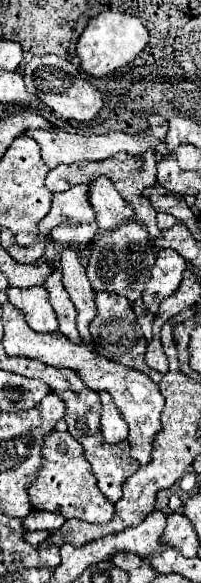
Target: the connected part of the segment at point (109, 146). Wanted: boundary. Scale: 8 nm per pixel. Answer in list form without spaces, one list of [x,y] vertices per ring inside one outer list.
[[[27,131],[29,137],[33,137],[39,147],[41,147],[41,153],[43,153],[43,159],[45,163],[49,165],[49,169],[61,165],[61,163],[77,163],[77,161],[101,161],[101,159],[109,159],[113,157],[115,153],[127,153],[127,155],[139,155],[139,153],[145,153],[149,149],[157,151],[159,155],[167,155],[169,149],[167,149],[167,143],[153,137],[153,135],[147,135],[147,133],[125,133],[125,131],[115,131],[115,133],[109,133],[109,135],[69,135],[65,131]]]

